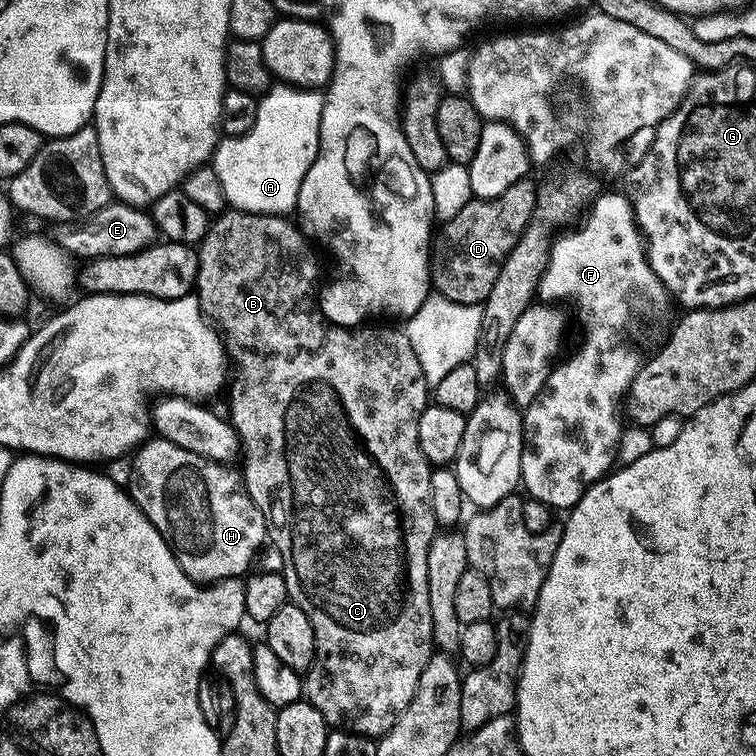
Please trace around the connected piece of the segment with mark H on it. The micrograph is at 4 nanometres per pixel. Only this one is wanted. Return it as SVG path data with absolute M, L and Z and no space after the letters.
M159 438L139 445L134 455L136 461L132 464L132 472L136 475L136 485L130 488L131 495L142 514L146 514L149 522L160 531L184 573L201 586L228 580L231 576L243 577L256 551L266 544L268 534L264 511L250 498L243 475L227 463L190 454L190 450L182 450L182 446L174 446L174 442Z

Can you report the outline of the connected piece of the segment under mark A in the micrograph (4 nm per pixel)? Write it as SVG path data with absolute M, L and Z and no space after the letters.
M280 82L269 87L258 101L253 126L240 136L225 135L217 143L210 165L216 172L225 201L235 211L288 214L295 209L302 178L306 178L306 170L310 170L320 149L320 115L324 109L324 98L319 91L311 88L297 88Z

